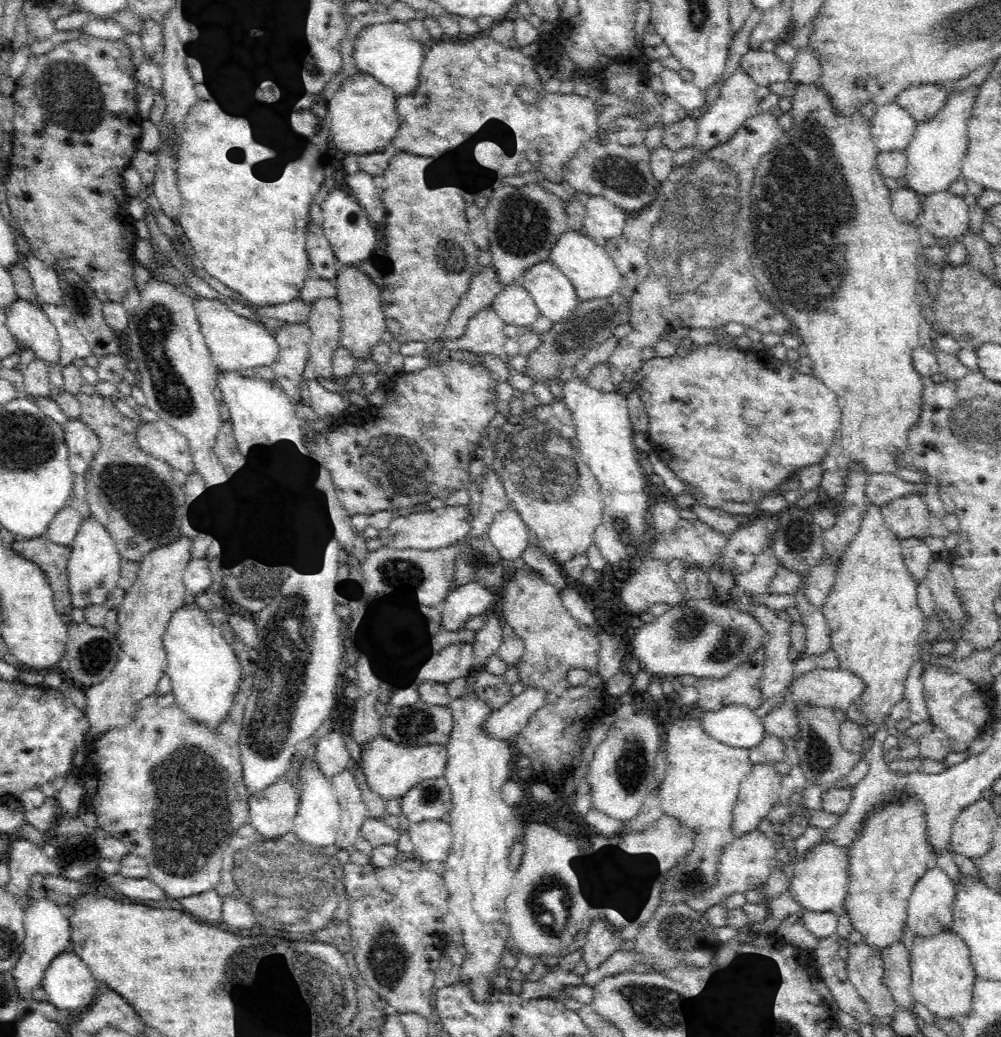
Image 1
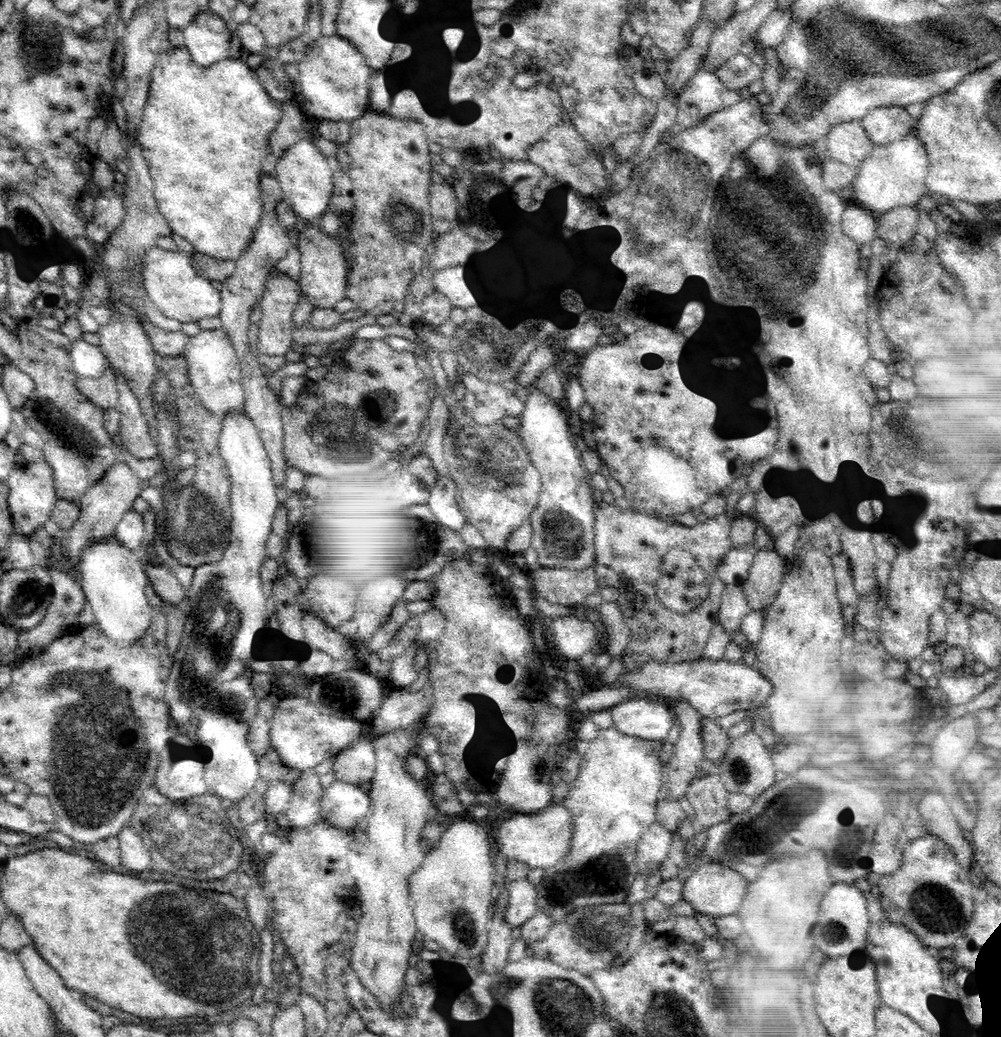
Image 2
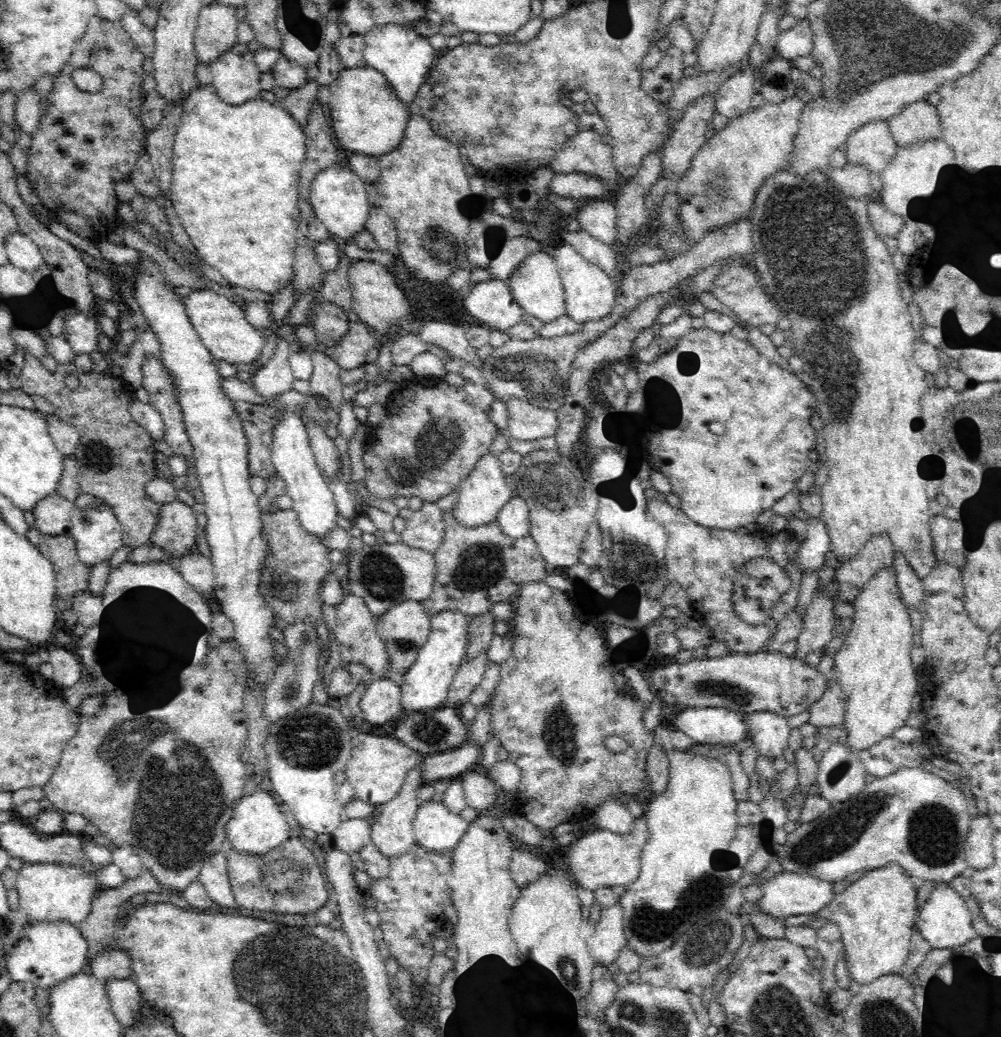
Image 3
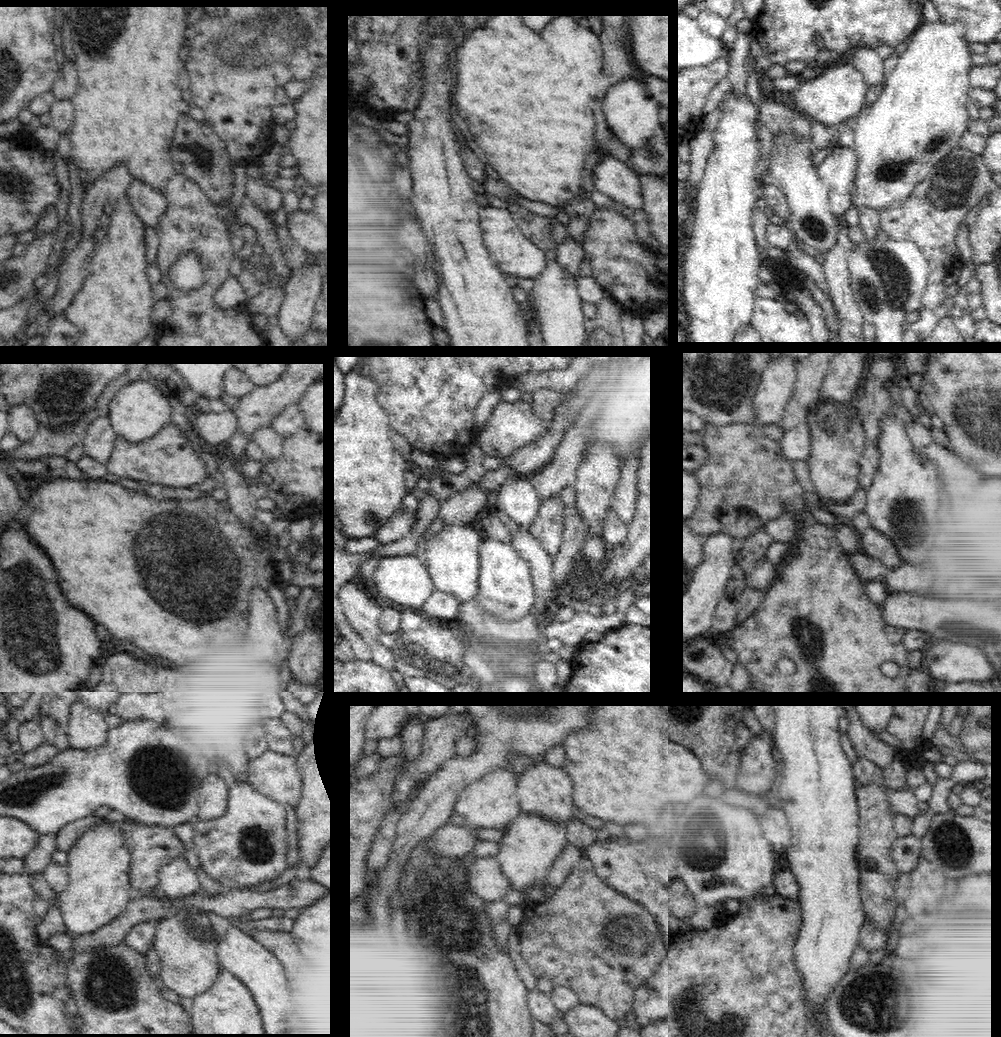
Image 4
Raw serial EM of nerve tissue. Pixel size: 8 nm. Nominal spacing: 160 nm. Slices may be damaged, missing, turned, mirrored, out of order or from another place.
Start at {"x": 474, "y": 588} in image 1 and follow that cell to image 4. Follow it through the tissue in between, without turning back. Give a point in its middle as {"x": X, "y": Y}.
{"x": 690, "y": 616}

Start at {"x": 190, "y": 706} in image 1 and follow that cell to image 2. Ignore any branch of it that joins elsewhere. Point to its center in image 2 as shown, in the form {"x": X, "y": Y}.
{"x": 115, "y": 582}

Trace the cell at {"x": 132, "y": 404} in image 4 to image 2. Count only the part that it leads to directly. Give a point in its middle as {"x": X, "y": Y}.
{"x": 181, "y": 776}

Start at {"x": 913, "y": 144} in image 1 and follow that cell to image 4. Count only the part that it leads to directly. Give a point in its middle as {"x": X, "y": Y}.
{"x": 532, "y": 843}

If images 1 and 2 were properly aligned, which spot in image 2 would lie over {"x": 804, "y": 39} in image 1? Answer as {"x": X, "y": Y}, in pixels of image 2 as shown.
{"x": 779, "y": 42}

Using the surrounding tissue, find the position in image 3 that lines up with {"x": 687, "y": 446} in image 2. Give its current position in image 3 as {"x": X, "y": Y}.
{"x": 745, "y": 450}

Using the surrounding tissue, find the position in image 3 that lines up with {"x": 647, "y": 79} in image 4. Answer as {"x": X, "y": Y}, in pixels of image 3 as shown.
{"x": 350, "y": 153}

